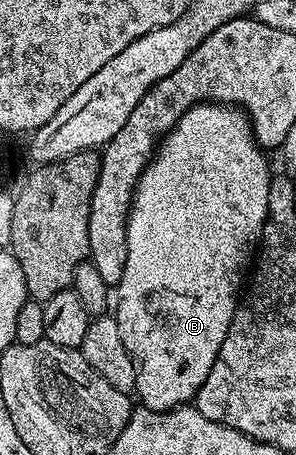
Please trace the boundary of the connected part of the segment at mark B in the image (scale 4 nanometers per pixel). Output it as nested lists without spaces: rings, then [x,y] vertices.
[[[205,103],[190,107],[182,115],[182,119],[178,119],[176,126],[164,136],[151,161],[136,181],[136,190],[132,194],[127,217],[128,246],[125,270],[122,271],[122,279],[114,289],[114,316],[118,323],[118,331],[122,335],[122,343],[126,343],[126,351],[134,363],[135,396],[138,401],[140,397],[139,404],[143,408],[153,409],[159,413],[164,413],[167,409],[178,409],[181,405],[189,404],[202,387],[202,383],[206,383],[206,375],[210,375],[210,367],[214,367],[214,359],[222,347],[222,339],[226,339],[226,331],[230,331],[230,323],[236,314],[238,294],[245,284],[254,250],[259,246],[260,236],[268,218],[268,196],[273,178],[269,173],[268,160],[265,150],[256,143],[249,118],[239,108]]]

